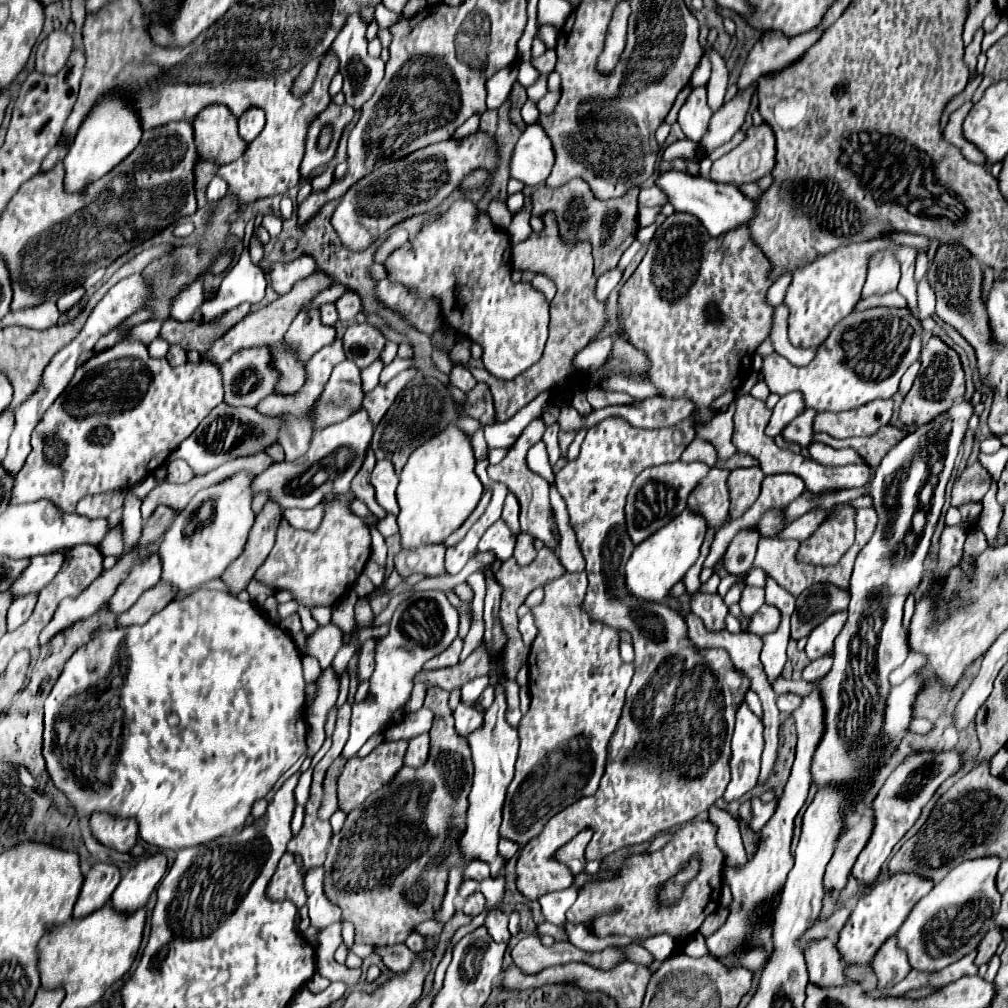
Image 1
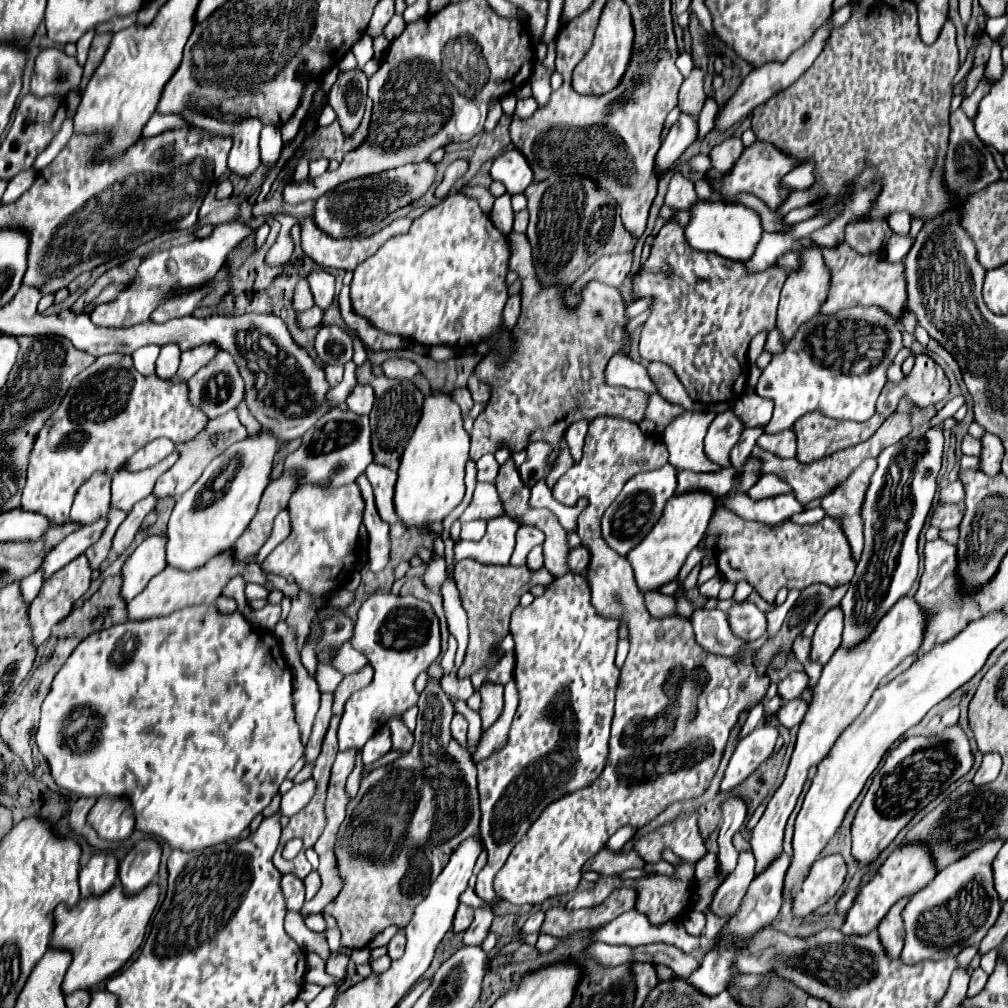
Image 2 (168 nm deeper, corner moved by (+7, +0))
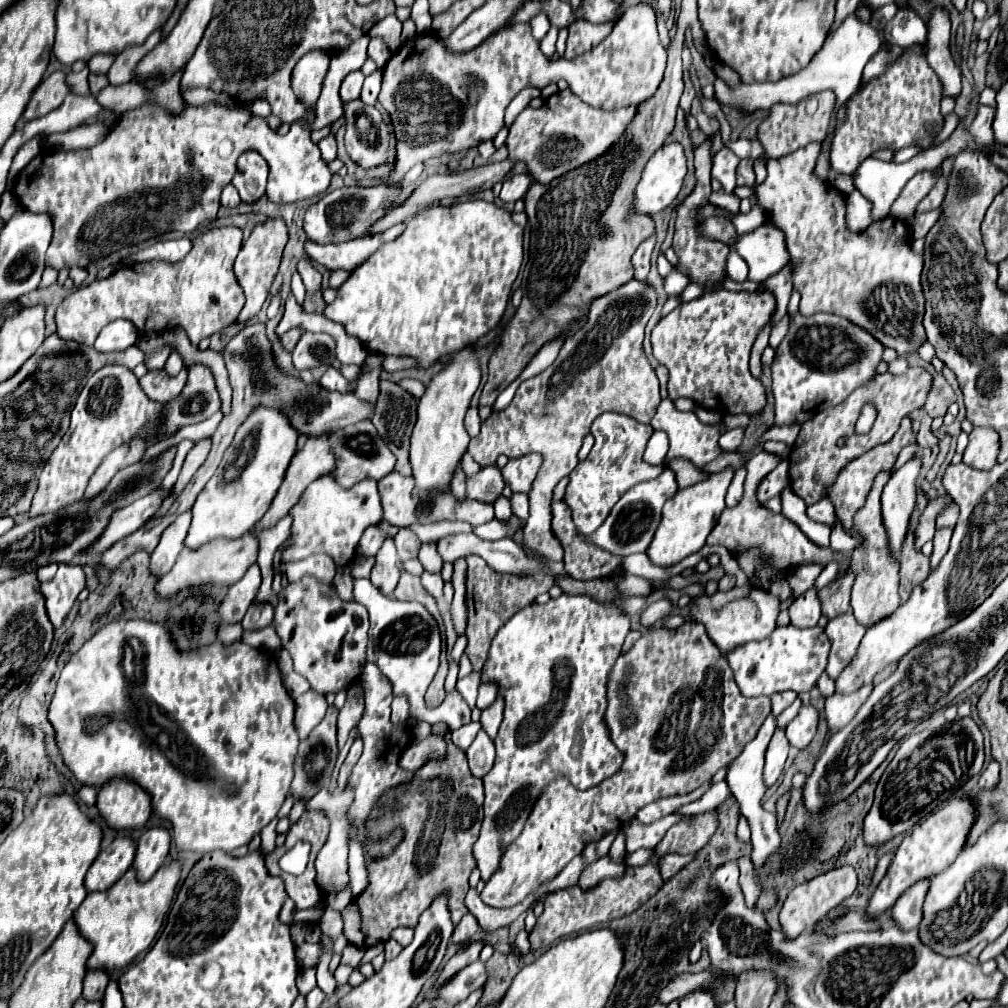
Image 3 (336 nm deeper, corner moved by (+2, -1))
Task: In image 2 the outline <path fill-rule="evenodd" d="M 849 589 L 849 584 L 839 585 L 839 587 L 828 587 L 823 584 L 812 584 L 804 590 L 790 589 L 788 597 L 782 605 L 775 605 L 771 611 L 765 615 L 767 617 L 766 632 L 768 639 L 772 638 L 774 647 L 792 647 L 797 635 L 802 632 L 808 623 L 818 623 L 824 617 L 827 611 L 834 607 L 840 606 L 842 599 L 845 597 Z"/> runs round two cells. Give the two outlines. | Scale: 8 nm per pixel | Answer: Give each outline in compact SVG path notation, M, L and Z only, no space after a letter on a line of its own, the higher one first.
M812 584L802 590L798 601L782 623L781 629L772 637L774 647L792 647L797 635L808 623L818 623L827 611L840 606L849 589L849 584L828 587Z
M790 589L788 592L788 597L786 597L786 601L784 601L782 605L775 605L771 611L765 614L767 617L766 632L768 632L769 635L768 639L774 637L774 635L776 635L776 633L778 633L778 631L781 629L782 623L784 620L786 620L785 618L787 617L789 611L791 611L792 607L794 607L801 594L802 590L800 589Z

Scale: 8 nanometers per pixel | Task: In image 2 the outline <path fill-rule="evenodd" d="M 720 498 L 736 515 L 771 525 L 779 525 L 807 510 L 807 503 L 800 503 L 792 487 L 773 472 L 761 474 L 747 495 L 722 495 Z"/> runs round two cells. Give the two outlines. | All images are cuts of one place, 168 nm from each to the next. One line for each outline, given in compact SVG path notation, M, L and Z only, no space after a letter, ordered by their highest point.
M768 472L761 474L758 482L753 485L751 492L748 492L747 495L751 499L760 500L790 492L793 492L793 489L784 479L776 473Z
M793 492L760 500L751 499L746 494L722 495L720 498L723 505L736 515L771 525L779 525L807 510L807 503L800 503Z

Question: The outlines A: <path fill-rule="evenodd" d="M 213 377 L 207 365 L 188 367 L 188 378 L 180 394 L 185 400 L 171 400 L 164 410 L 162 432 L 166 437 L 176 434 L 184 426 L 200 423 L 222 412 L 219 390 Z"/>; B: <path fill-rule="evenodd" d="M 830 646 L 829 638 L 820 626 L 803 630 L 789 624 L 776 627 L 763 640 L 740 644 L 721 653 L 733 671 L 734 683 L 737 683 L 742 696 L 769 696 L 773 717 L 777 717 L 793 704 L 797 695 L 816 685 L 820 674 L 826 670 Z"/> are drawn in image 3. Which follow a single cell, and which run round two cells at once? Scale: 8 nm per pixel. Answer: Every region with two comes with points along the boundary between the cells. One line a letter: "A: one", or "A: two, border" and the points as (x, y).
A: one
B: two, border (798, 694), (794, 690), (785, 689), (775, 692), (770, 697)

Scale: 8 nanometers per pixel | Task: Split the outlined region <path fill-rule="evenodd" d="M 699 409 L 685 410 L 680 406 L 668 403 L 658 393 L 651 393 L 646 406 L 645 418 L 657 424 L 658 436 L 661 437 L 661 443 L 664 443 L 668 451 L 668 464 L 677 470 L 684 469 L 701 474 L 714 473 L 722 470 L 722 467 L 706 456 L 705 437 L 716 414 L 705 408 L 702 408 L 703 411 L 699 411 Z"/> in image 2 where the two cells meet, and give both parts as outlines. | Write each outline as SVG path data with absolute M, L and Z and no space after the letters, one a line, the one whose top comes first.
M651 393L646 406L645 418L657 424L659 433L670 424L674 417L682 414L684 411L684 408L668 403L658 393Z
M705 408L699 409L685 410L677 415L658 436L667 448L668 464L675 469L714 473L722 467L706 456L705 437L716 414Z

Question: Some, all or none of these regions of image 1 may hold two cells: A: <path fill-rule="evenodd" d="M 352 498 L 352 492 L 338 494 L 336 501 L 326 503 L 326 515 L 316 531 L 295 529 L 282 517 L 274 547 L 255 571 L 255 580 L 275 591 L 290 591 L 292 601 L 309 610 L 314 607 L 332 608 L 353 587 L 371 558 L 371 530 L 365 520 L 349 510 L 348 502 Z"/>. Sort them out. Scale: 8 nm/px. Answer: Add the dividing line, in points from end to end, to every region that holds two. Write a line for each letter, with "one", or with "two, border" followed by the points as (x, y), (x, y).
A: one

